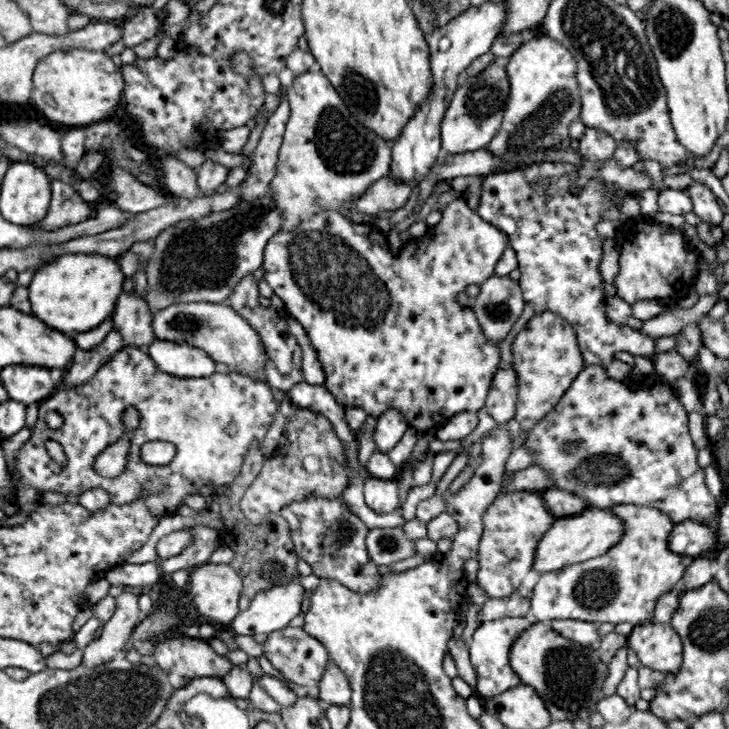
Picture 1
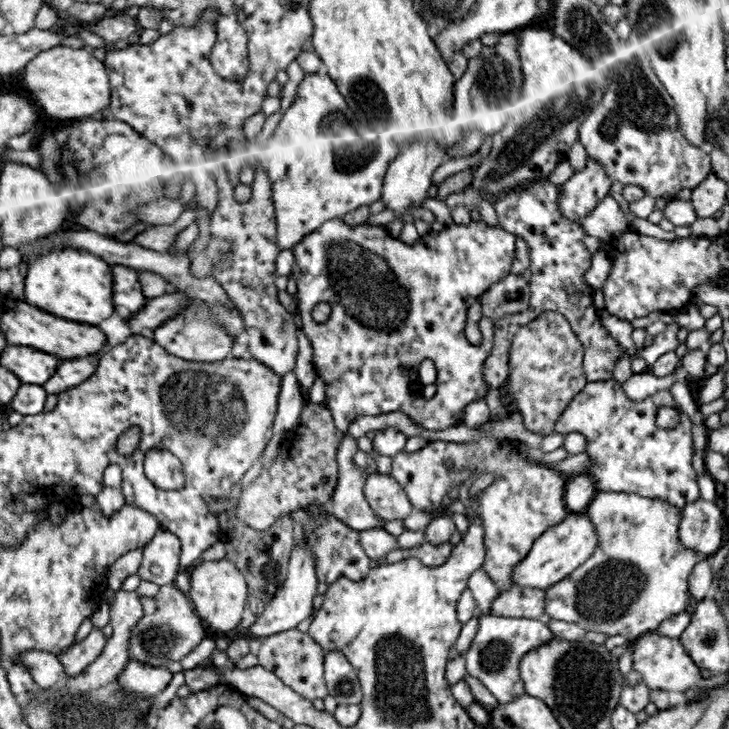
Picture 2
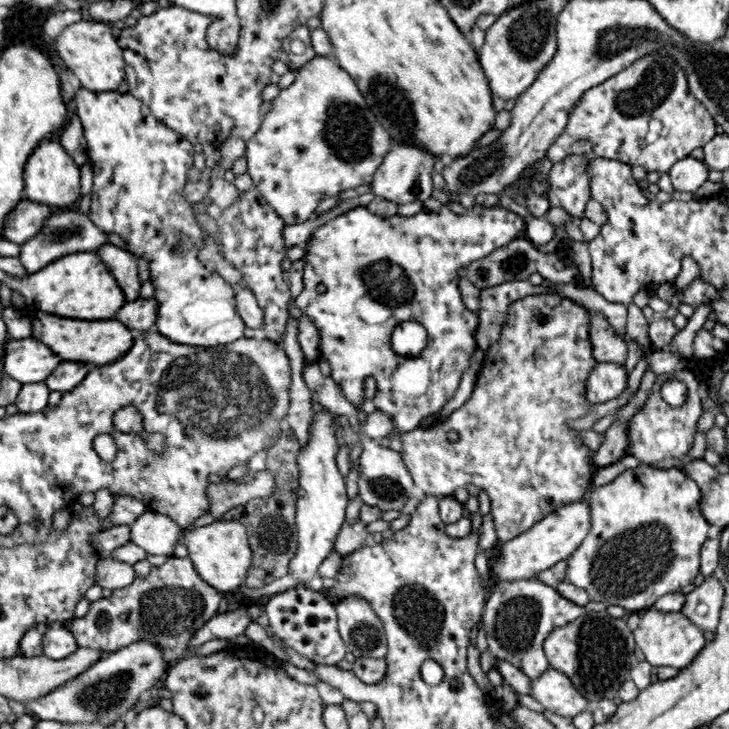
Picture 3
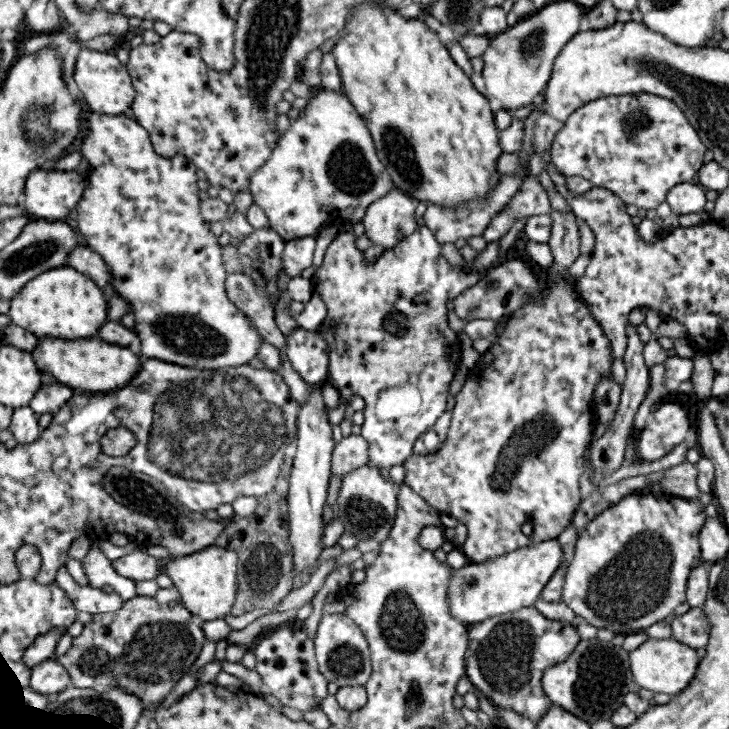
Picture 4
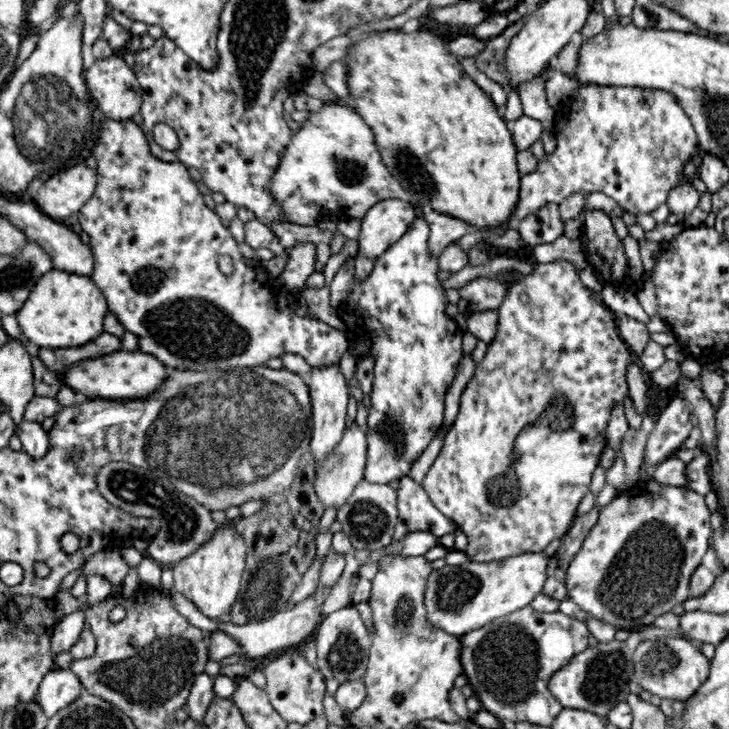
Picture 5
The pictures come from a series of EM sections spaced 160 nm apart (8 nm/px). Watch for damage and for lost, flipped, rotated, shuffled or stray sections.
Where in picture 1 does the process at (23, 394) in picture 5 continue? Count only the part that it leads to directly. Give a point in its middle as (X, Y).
(25, 385)

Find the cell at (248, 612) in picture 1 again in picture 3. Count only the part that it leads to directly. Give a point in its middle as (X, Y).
(321, 503)

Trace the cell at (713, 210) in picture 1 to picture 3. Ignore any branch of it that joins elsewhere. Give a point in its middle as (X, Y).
(718, 153)

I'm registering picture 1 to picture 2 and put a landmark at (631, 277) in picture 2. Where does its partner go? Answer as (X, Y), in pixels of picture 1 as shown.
(630, 264)

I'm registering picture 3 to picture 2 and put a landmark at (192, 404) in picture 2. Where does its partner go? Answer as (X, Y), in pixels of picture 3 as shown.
(193, 389)

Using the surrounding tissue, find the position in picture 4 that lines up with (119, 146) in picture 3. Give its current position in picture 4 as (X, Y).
(117, 167)

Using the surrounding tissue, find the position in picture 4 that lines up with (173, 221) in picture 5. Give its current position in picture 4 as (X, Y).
(171, 221)

